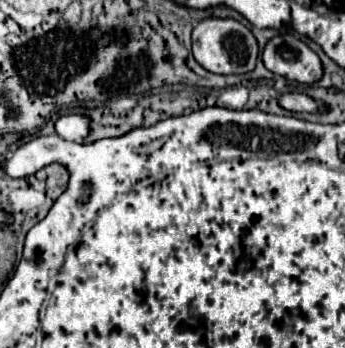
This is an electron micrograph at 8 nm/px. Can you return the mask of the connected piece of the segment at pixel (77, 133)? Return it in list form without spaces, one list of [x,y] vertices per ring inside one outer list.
[[[63,116],[57,120],[55,130],[59,136],[67,138],[67,140],[85,140],[89,134],[89,120],[85,116]]]

